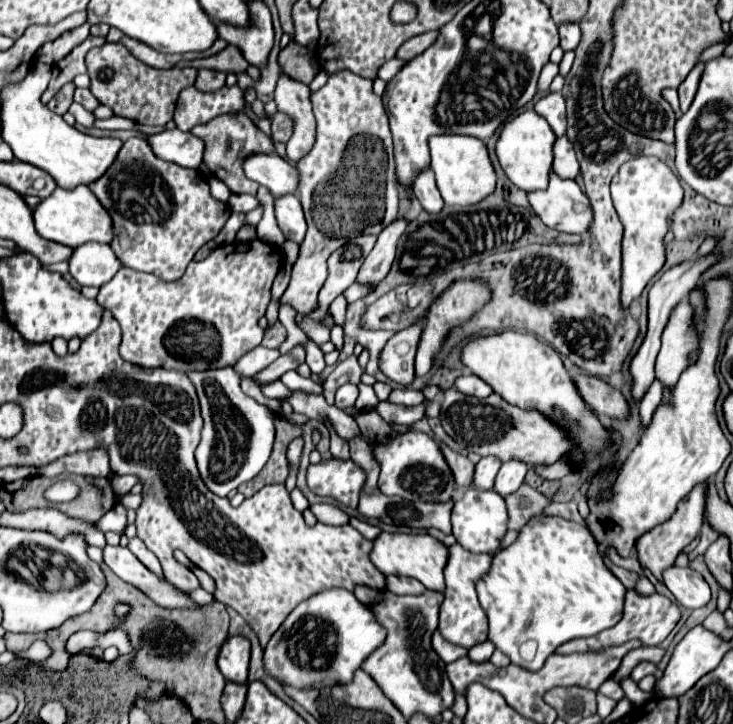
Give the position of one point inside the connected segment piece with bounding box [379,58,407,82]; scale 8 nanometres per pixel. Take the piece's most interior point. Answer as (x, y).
(389, 69)

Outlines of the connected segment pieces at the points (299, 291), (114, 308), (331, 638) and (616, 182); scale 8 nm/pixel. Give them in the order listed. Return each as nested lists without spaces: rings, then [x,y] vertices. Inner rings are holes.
[[[339,72],[329,76],[327,84],[311,94],[313,112],[317,118],[317,142],[309,156],[297,164],[299,170],[299,186],[297,196],[301,200],[305,220],[307,220],[307,236],[301,242],[299,260],[293,266],[291,284],[281,298],[281,302],[289,302],[297,312],[309,314],[319,308],[317,294],[327,276],[327,258],[333,250],[341,248],[349,238],[361,234],[379,234],[381,228],[389,226],[399,214],[397,204],[397,178],[395,178],[395,160],[393,160],[393,142],[389,132],[389,116],[383,106],[383,100],[373,92],[373,82],[361,76],[353,76],[353,72]]]
[[[261,240],[233,242],[215,248],[205,260],[193,260],[187,272],[175,280],[165,282],[153,274],[121,268],[107,284],[99,288],[97,302],[109,310],[123,330],[119,354],[123,360],[141,368],[165,368],[177,372],[201,372],[225,366],[235,366],[237,360],[257,348],[263,340],[263,330],[257,320],[265,314],[269,304],[269,284],[277,268],[281,268],[281,252]]]
[[[331,588],[303,600],[287,616],[265,648],[265,670],[281,684],[293,684],[295,688],[325,688],[349,682],[365,656],[379,648],[383,640],[385,630],[355,594]]]
[[[637,156],[625,162],[615,174],[611,182],[611,196],[619,220],[625,226],[621,262],[621,308],[629,308],[665,262],[663,236],[667,234],[667,218],[681,204],[683,188],[679,184],[679,178],[661,160],[653,156]]]

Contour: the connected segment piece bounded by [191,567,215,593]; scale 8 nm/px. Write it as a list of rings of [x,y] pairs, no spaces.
[[[194,567],[194,568],[191,568],[191,570],[193,570],[193,573],[198,578],[201,587],[204,590],[206,590],[210,593],[213,593],[214,589],[215,589],[214,580],[212,578],[209,578],[209,575],[206,572],[204,572],[203,570],[201,570],[200,568]]]

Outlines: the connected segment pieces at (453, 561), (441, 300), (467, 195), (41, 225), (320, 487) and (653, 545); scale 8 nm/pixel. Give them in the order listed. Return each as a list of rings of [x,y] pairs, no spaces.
[[[459,544],[451,546],[449,550],[451,550],[451,556],[449,556],[449,562],[445,566],[447,588],[445,588],[445,600],[443,600],[441,612],[439,612],[439,632],[447,642],[463,646],[469,650],[469,648],[487,640],[487,616],[477,600],[475,582],[479,576],[483,576],[489,570],[491,556],[467,552]]]
[[[479,280],[455,282],[449,290],[445,290],[439,298],[433,300],[433,306],[427,314],[427,322],[425,322],[421,342],[419,342],[419,348],[417,348],[417,356],[415,356],[415,376],[425,376],[431,370],[433,358],[439,352],[447,332],[451,328],[463,324],[467,318],[471,318],[481,308],[481,304],[485,304],[485,300],[489,300],[489,288],[487,288],[487,284],[483,284]]]
[[[441,134],[429,138],[429,148],[431,148],[431,170],[437,176],[437,188],[447,206],[473,206],[477,204],[477,200],[483,200],[493,192],[497,176],[489,160],[487,148],[479,138]]]
[[[79,184],[73,190],[57,188],[49,198],[41,200],[39,206],[33,208],[33,222],[41,238],[69,248],[77,248],[77,244],[85,244],[91,240],[101,244],[109,244],[109,240],[113,240],[113,222],[85,184]]]
[[[331,458],[315,466],[311,464],[307,470],[307,484],[315,494],[331,496],[349,508],[357,508],[363,480],[365,480],[365,474],[351,460],[343,462],[343,460]]]
[[[699,484],[697,488],[693,488],[693,492],[685,500],[681,500],[681,504],[677,506],[677,512],[665,524],[653,528],[653,532],[647,532],[645,536],[641,536],[637,540],[635,550],[637,550],[639,564],[643,568],[651,570],[661,580],[663,570],[673,566],[679,552],[699,534],[699,530],[703,526],[703,518],[705,518],[705,484]]]

